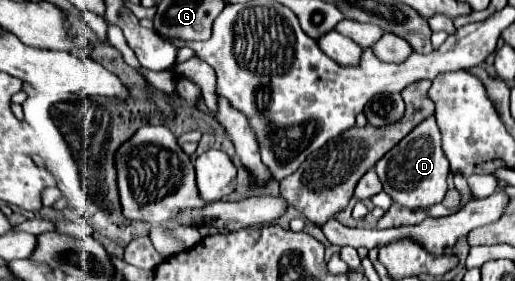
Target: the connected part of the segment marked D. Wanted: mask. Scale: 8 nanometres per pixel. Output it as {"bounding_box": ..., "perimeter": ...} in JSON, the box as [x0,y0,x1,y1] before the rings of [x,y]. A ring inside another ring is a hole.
{"bounding_box":[375,115,449,209],"perimeter":[[[435,115],[419,123],[409,135],[405,135],[377,165],[375,171],[383,183],[385,193],[393,197],[393,201],[401,207],[421,209],[439,203],[447,191],[449,177],[449,161],[445,159],[441,147],[441,133],[435,121]]]}

